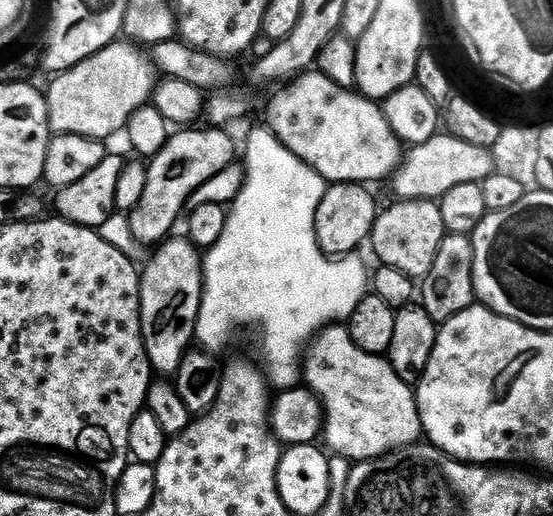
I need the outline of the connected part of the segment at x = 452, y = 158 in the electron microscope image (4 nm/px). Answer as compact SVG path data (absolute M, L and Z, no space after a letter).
M440 134L429 138L429 142L412 144L400 159L398 168L390 177L389 185L401 200L434 200L436 202L453 186L465 186L465 182L482 184L495 171L495 160L491 149L475 146L461 137Z

